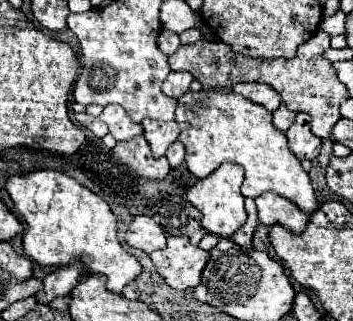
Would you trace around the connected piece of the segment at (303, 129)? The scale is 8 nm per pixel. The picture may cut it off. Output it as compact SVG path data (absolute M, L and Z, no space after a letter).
M297 113L295 123L291 125L291 129L285 135L289 141L291 153L295 153L299 161L315 159L319 155L321 139L311 133L311 117L307 113Z

